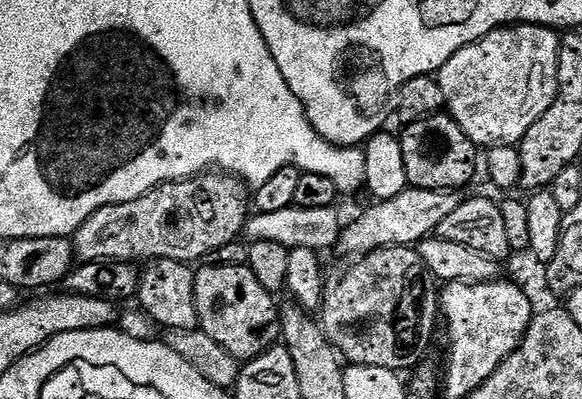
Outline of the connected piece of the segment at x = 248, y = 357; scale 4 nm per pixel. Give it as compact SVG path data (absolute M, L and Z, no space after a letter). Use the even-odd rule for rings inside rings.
M204 265L197 268L195 274L194 299L199 328L210 335L214 343L226 347L226 351L230 351L230 355L237 357L241 363L247 363L281 340L279 328L273 327L278 321L277 298L258 283L254 271L250 271L247 265Z

